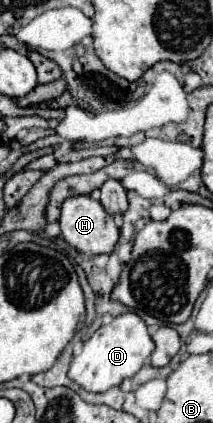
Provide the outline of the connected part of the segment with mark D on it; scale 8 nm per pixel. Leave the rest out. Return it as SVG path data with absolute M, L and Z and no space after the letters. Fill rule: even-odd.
M123 313L103 323L93 337L89 337L83 345L83 351L73 357L69 367L69 377L79 383L83 389L101 393L115 385L121 385L127 377L133 377L145 363L149 363L149 355L155 345L147 331L145 321L137 313Z

